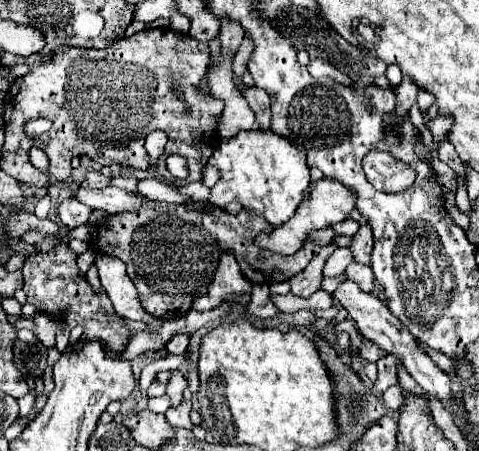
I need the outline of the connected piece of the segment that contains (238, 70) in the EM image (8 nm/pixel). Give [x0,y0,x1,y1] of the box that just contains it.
[233,38,254,93]

